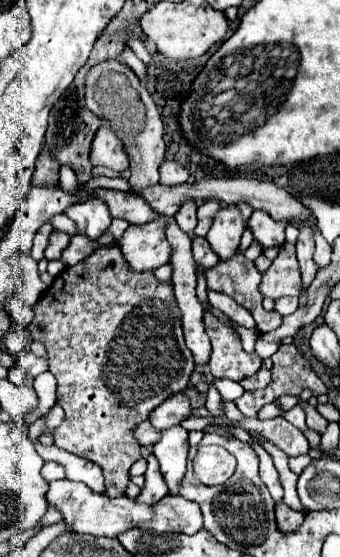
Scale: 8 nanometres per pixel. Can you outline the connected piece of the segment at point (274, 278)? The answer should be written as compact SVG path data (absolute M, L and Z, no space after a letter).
M285 241L279 247L279 255L271 263L271 267L263 273L261 293L271 299L279 299L283 295L301 295L301 271L295 257L295 245Z

